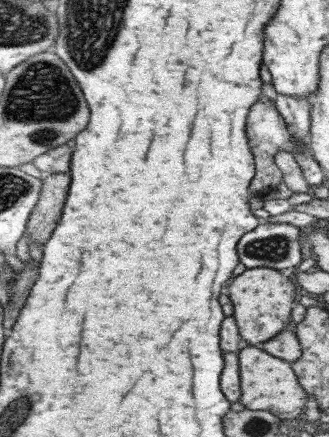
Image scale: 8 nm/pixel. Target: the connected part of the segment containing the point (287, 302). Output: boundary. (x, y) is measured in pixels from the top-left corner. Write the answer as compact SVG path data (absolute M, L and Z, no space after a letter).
M270 268L247 269L230 282L230 296L235 304L235 317L240 336L250 346L261 346L288 328L296 300L296 286L278 270Z

